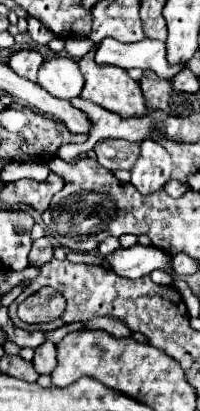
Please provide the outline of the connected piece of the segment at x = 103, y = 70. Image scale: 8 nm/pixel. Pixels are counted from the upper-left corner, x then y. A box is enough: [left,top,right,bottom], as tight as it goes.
[79,51,147,117]

